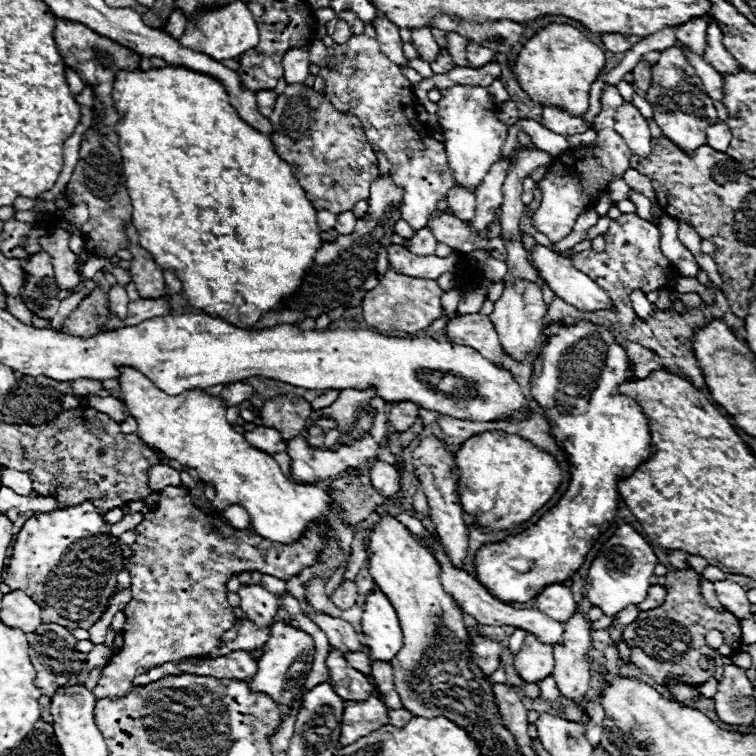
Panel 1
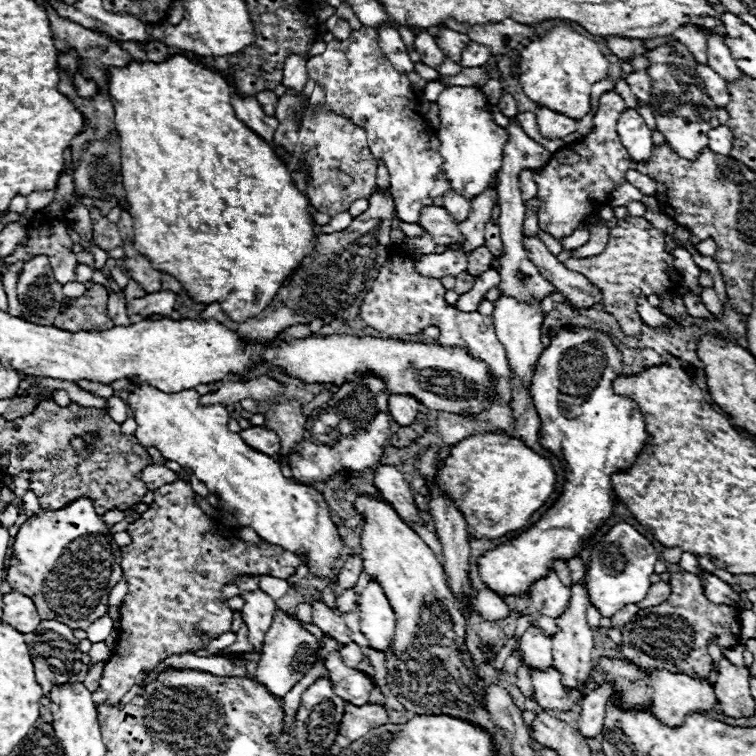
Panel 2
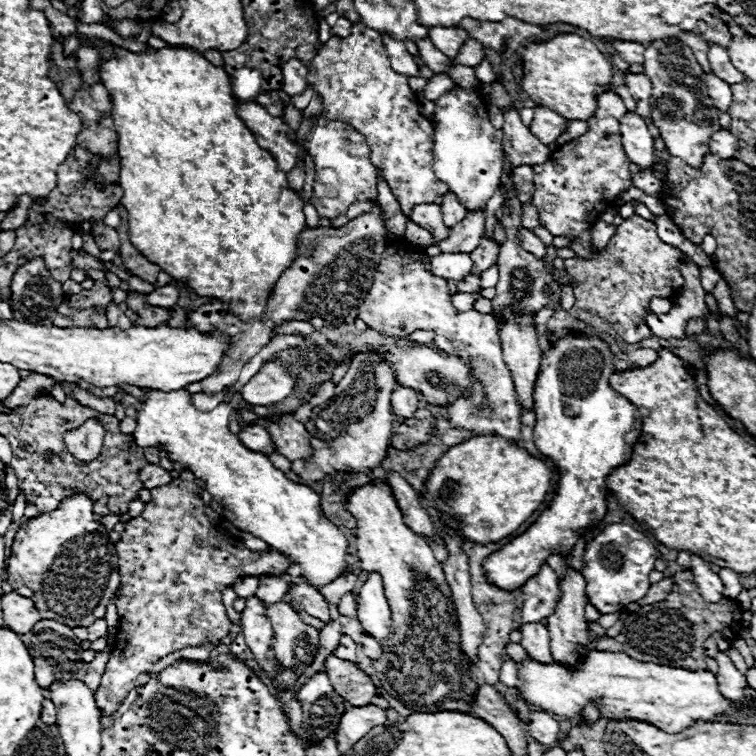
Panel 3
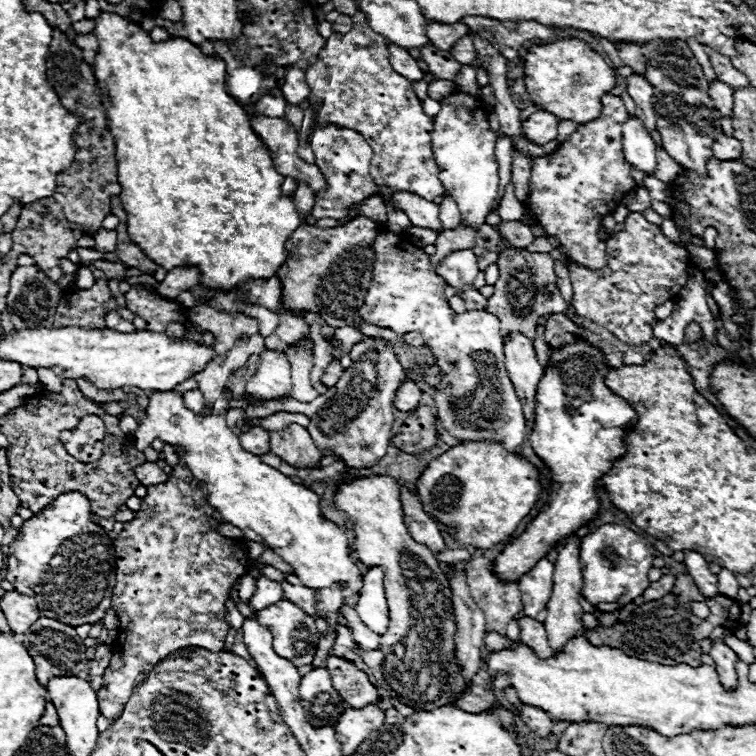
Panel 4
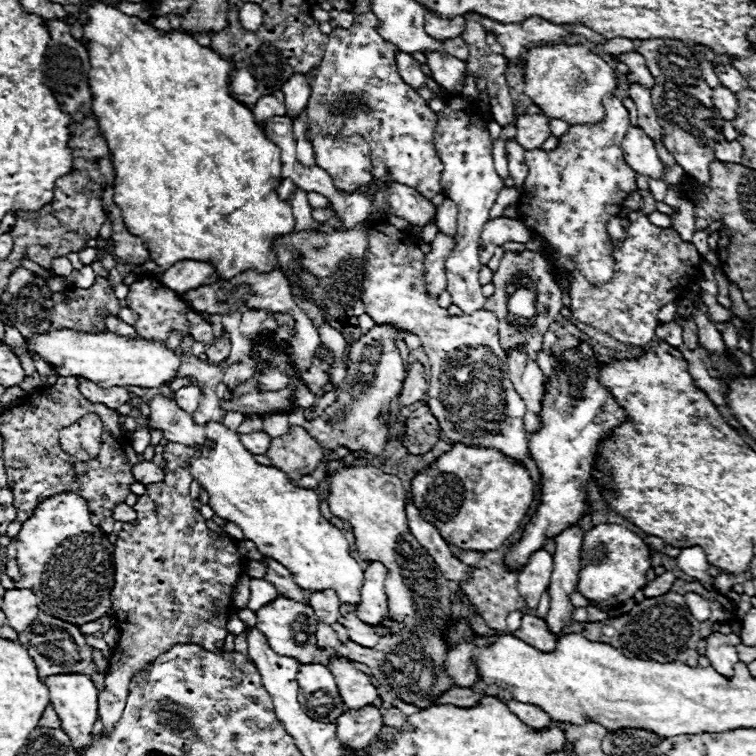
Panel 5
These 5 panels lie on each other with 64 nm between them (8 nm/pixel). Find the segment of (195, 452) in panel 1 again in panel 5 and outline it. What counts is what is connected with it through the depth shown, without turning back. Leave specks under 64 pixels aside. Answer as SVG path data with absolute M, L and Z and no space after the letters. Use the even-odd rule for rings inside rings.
M156 396L150 402L150 408L152 418L148 426L144 430L132 432L130 436L132 448L138 454L142 454L150 444L152 428L160 428L168 442L180 442L199 450L202 456L190 459L190 473L208 492L208 506L214 510L214 514L240 526L244 538L252 540L262 554L284 564L302 590L334 590L342 606L354 606L354 610L358 608L362 568L350 556L350 546L344 534L326 518L322 518L318 508L320 498L314 490L298 488L288 482L282 470L258 464L240 444L238 434L220 422L198 425L191 414L164 396ZM207 440L212 440L214 444L208 446L205 443Z

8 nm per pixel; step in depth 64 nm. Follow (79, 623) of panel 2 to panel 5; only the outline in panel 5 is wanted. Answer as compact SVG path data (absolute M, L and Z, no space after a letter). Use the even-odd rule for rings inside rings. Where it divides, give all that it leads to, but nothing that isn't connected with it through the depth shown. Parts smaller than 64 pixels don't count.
M72 492L46 498L12 541L15 541L20 573L20 580L14 582L15 588L30 588L42 612L78 626L110 612L114 546L108 542L108 536L90 522L90 510L84 498Z

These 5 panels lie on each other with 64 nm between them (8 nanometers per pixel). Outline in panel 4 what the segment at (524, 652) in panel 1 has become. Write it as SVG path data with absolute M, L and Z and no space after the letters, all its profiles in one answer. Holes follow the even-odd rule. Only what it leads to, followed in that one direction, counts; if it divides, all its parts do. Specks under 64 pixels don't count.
M528 616L520 618L520 642L530 646L540 658L550 658L554 654L546 638L544 624L534 618L528 618Z

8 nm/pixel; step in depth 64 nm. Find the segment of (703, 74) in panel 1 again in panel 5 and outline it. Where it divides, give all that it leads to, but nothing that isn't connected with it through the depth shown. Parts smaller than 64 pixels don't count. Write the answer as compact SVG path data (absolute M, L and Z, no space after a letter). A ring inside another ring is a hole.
M724 86L712 90L712 100L714 100L714 106L720 112L722 120L730 120L732 122L736 118L736 114L738 114L738 100L736 100L736 96L730 90L726 90Z

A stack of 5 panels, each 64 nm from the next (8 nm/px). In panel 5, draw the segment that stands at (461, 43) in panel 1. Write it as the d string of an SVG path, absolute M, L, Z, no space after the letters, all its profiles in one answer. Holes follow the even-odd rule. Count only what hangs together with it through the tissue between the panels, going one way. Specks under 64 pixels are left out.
M428 8L426 12L426 32L432 38L444 40L444 38L456 38L462 34L464 30L464 18L456 16L456 18L442 18L438 14L432 14Z

